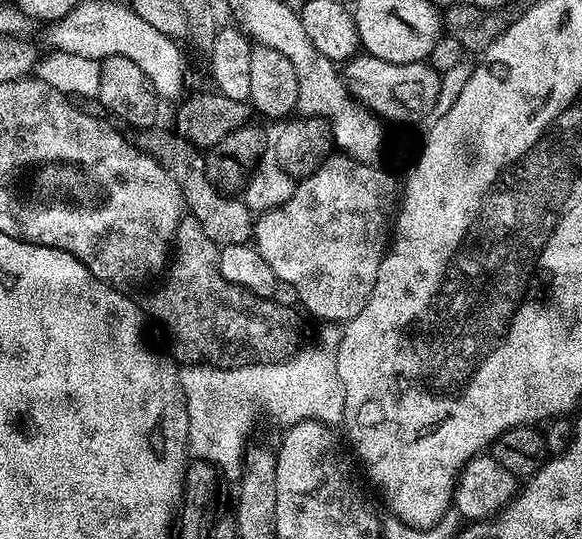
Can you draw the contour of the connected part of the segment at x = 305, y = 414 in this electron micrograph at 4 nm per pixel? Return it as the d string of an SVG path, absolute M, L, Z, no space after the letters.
M318 346L299 349L281 362L255 362L227 370L213 364L186 364L180 373L188 408L189 453L213 463L233 480L242 477L246 441L261 418L281 428L297 422L324 422L334 428L342 421L344 394L334 354Z

